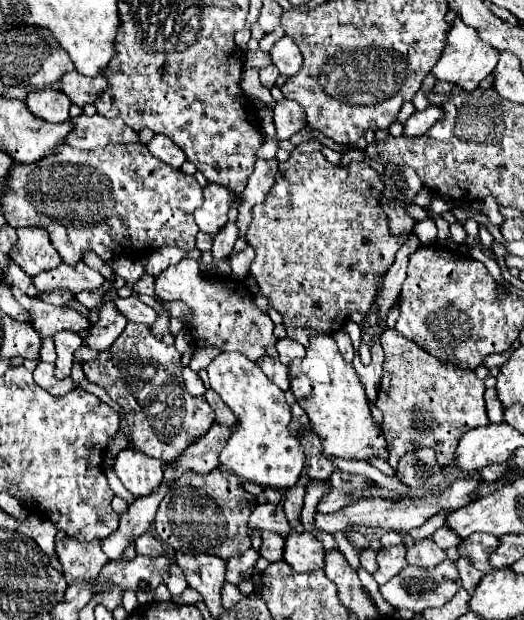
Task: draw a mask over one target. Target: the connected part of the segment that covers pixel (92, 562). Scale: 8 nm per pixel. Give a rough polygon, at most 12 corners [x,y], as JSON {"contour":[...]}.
{"contour":[[56,543],[68,585],[94,583],[108,561],[100,543]]}

